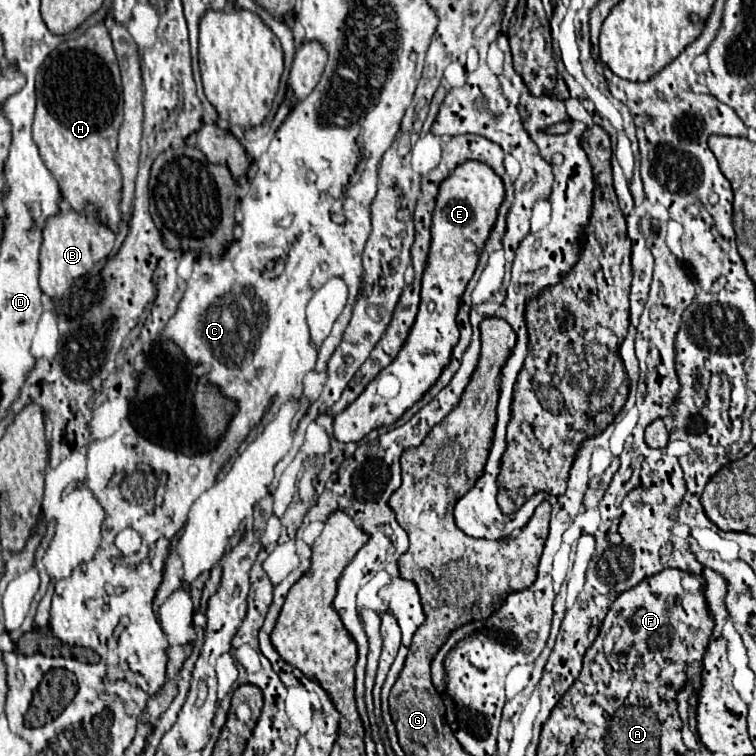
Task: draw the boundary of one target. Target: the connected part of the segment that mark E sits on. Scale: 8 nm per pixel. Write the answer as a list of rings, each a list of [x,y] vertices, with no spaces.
[[[469,160],[457,166],[439,186],[431,226],[431,250],[421,284],[421,306],[415,324],[399,356],[379,372],[363,394],[335,416],[333,436],[339,442],[361,442],[373,428],[391,426],[405,410],[419,402],[451,364],[453,348],[459,342],[457,312],[463,292],[475,274],[479,254],[497,222],[499,206],[505,200],[503,180],[483,162]]]

